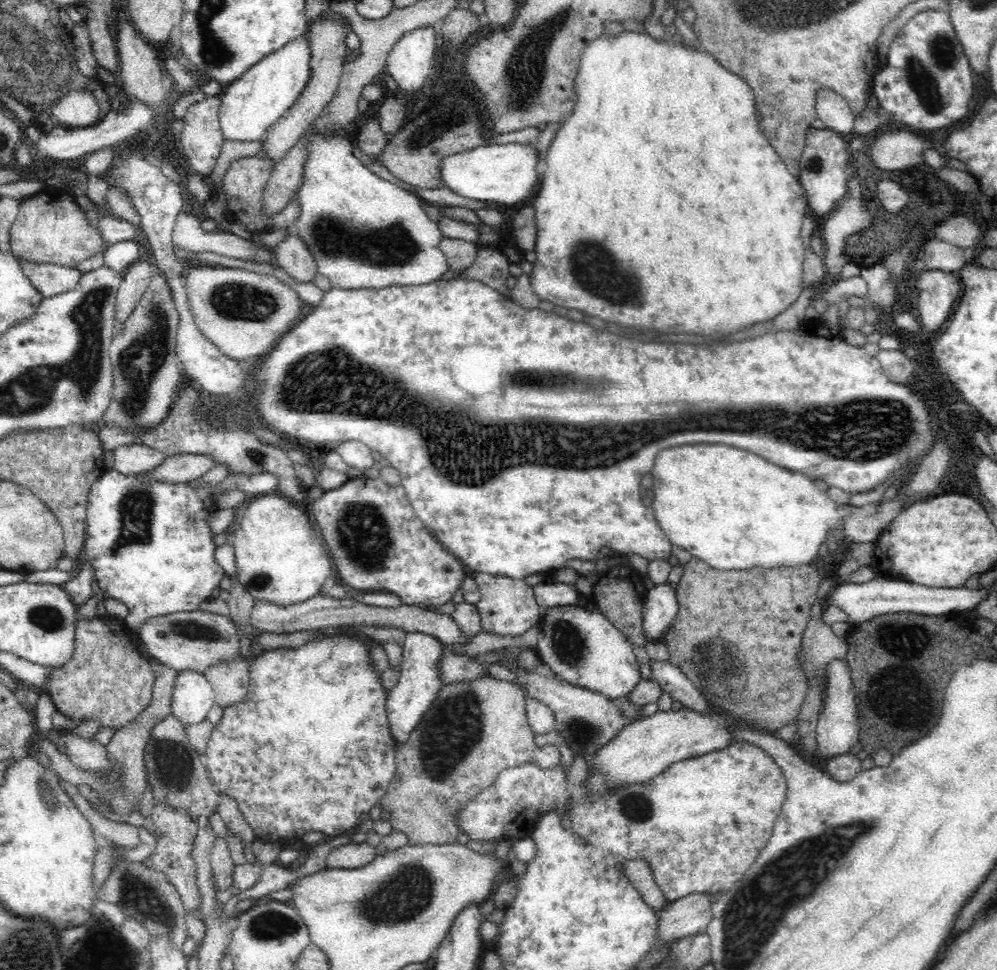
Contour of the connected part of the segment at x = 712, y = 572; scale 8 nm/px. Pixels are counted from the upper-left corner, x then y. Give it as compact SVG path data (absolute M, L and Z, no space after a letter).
M692 557L684 565L684 574L682 574L675 592L679 606L678 612L663 635L662 642L665 643L668 651L670 651L669 662L676 666L692 682L696 690L699 690L713 707L726 709L732 715L742 717L744 721L748 721L752 728L757 731L768 732L769 734L776 733L782 726L790 724L794 718L798 718L802 702L806 698L808 680L805 680L805 674L801 670L803 666L797 662L797 652L800 650L803 632L810 618L810 606L816 600L818 582L820 582L823 574L820 571L816 572L812 566L804 566L804 564L800 564L800 566L774 566L774 568L768 568L768 570L754 568L754 570L748 570L748 572L746 570L742 570L742 572L734 570L722 571L721 569L710 567L706 562L702 562L701 558Z

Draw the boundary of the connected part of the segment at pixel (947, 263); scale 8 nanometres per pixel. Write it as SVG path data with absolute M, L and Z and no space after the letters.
M930 239L920 246L919 256L924 260L927 270L942 270L956 273L966 266L964 249L949 242Z

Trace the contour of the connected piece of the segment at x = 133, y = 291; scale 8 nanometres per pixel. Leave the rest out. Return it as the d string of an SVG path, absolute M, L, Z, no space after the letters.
M138 260L122 274L122 284L118 290L114 313L118 325L123 325L131 316L137 303L142 299L153 271L154 263Z

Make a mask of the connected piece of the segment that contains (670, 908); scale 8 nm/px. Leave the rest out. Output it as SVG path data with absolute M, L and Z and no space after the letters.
M706 891L669 901L662 908L657 946L705 932L712 919L712 906L712 893Z

